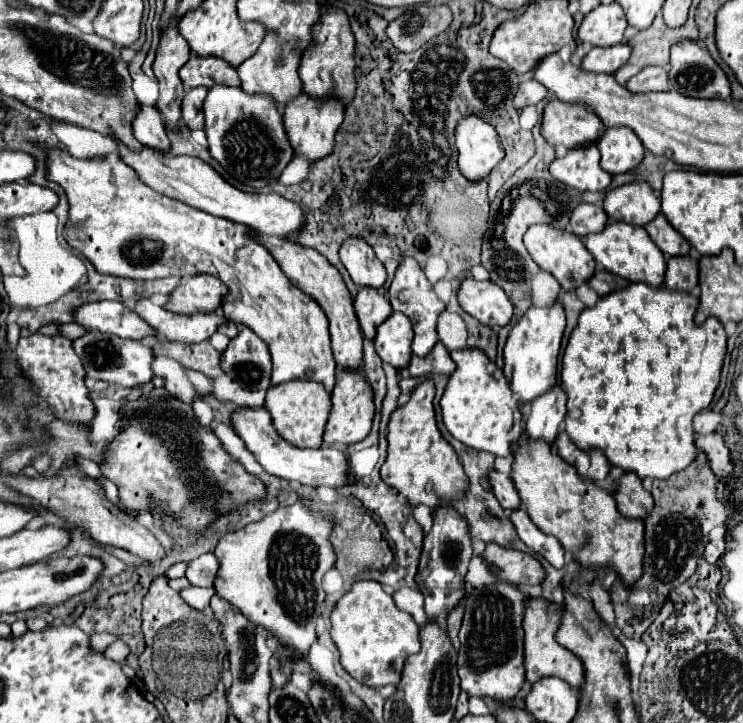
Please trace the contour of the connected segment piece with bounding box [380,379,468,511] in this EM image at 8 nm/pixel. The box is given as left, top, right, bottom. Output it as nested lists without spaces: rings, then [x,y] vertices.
[[[428,379],[412,391],[410,401],[406,405],[398,407],[390,415],[388,457],[380,469],[380,475],[386,485],[394,487],[402,497],[406,497],[410,507],[426,505],[430,507],[430,511],[436,511],[436,507],[440,507],[440,499],[452,499],[454,507],[456,499],[464,495],[468,479],[464,479],[464,469],[460,467],[456,451],[452,451],[452,445],[440,435],[436,427],[432,399],[434,399],[434,383]]]

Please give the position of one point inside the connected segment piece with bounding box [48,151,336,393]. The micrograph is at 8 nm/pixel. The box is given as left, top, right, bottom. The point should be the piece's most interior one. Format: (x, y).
(126, 229)

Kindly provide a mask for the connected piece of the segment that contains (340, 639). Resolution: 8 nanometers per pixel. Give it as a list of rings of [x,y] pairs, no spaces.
[[[356,581],[352,585],[352,589],[340,597],[340,601],[336,603],[332,615],[330,615],[330,621],[332,621],[332,629],[330,629],[330,635],[332,635],[332,641],[336,643],[338,651],[340,651],[340,663],[342,667],[360,683],[368,685],[368,687],[384,687],[388,683],[392,685],[398,685],[400,681],[400,675],[402,675],[402,667],[404,667],[404,661],[410,657],[410,655],[416,655],[420,651],[420,629],[414,621],[414,617],[406,611],[400,611],[392,599],[392,595],[388,595],[382,585],[378,581]]]

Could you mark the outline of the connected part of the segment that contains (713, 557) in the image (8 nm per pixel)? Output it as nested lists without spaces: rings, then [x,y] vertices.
[[[710,541],[706,545],[706,561],[708,563],[718,563],[720,557],[724,555],[724,541]]]

